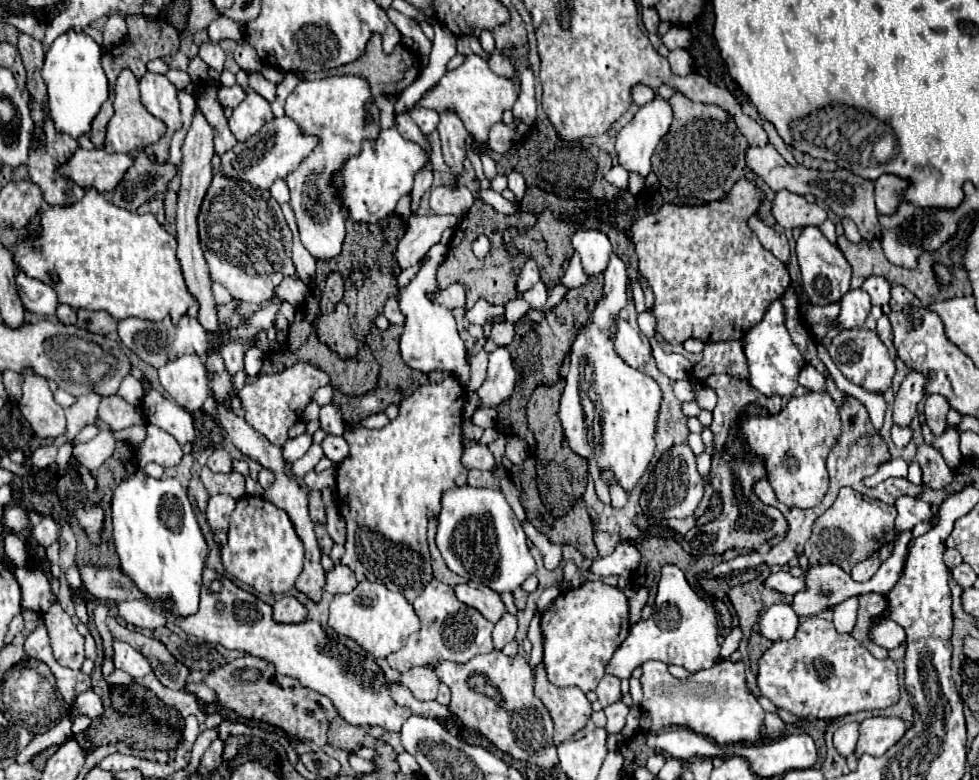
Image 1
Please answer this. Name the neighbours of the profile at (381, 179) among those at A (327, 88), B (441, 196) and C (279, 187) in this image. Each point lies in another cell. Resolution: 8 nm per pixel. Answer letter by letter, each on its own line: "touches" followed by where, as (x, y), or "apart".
A: touches (341, 166)
B: apart
C: apart

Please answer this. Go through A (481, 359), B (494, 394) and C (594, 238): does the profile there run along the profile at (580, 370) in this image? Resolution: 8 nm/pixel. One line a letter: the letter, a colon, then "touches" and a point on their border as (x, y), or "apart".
A: apart
B: apart
C: touches (607, 262)

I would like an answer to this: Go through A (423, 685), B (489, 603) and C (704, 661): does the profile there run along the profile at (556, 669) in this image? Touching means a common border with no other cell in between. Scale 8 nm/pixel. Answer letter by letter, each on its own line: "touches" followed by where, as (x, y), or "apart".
A: apart
B: apart
C: touches (616, 649)

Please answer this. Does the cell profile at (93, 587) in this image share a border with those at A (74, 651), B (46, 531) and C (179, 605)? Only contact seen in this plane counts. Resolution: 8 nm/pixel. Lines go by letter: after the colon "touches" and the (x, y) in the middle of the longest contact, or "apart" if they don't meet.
A: apart
B: apart
C: touches (133, 583)

